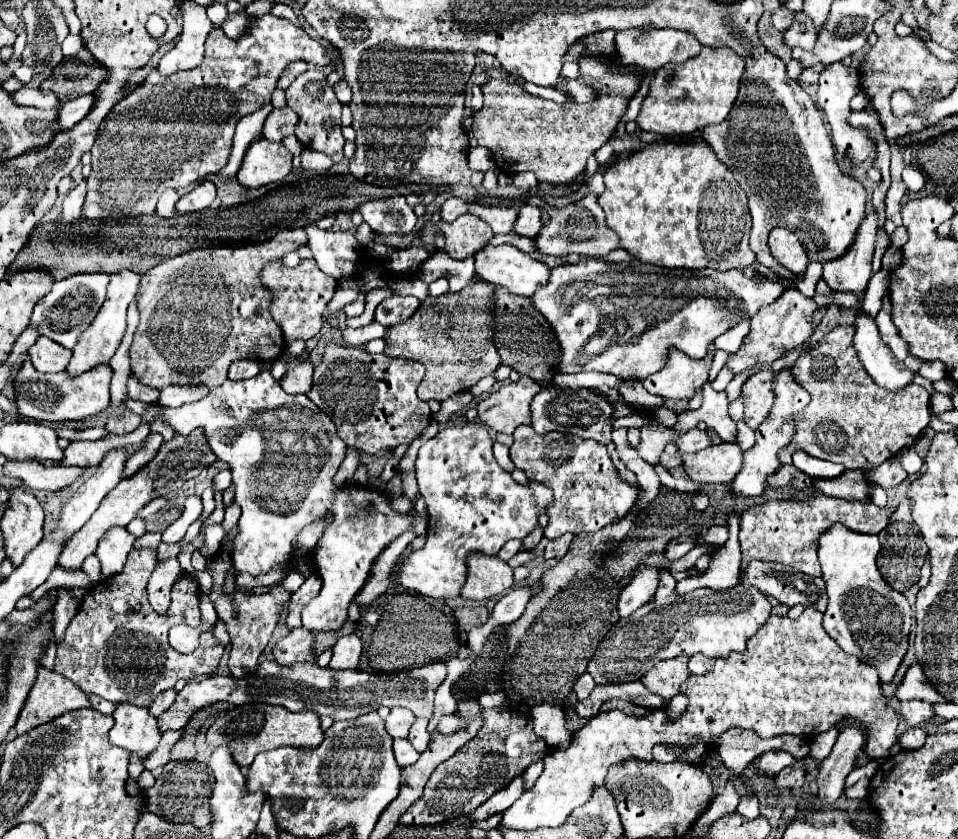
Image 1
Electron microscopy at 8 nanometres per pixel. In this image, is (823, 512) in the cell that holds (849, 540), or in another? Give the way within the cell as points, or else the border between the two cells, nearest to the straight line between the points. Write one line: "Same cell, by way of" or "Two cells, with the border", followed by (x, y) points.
Two cells, with the border (822, 576), (822, 569), (818, 560), (817, 541), (823, 531), (839, 522), (859, 533), (878, 534)

